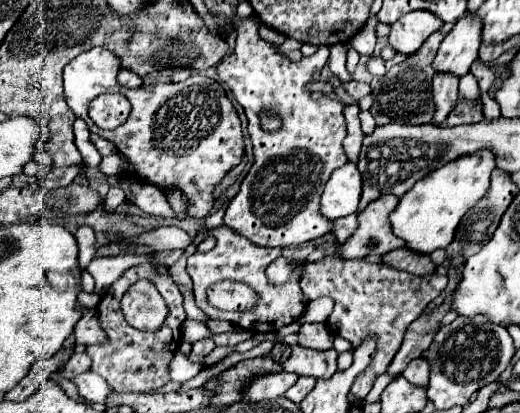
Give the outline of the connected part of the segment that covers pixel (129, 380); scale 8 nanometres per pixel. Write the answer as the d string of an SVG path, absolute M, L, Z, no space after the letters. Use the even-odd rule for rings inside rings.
M136 265L136 267L126 269L122 273L122 277L116 283L112 283L110 289L106 291L106 295L102 297L102 301L98 305L98 319L108 333L108 341L86 347L86 353L92 359L90 371L104 377L114 391L148 391L148 389L158 389L164 383L168 383L166 369L168 369L168 363L180 343L180 325L186 319L186 313L182 307L182 293L178 291L178 287L174 285L174 281L170 277L154 275L154 269L150 265ZM142 277L146 277L158 285L158 289L170 309L170 315L166 317L164 325L152 333L130 327L124 321L122 311L120 311L120 299L122 299L124 291L128 289L128 285L136 283Z

